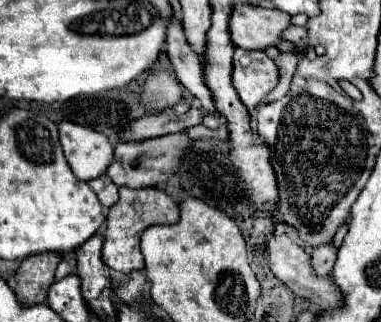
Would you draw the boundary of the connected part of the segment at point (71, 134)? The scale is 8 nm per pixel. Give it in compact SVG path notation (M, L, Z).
M62 120L58 124L58 130L66 162L78 180L88 182L94 176L102 176L106 172L114 148L104 134L68 120Z

